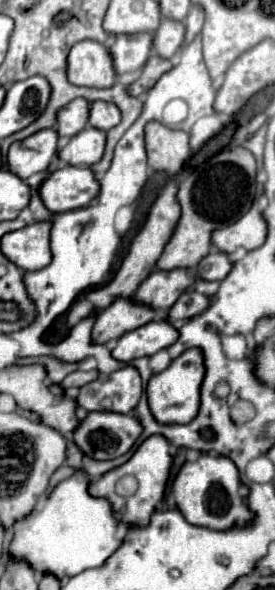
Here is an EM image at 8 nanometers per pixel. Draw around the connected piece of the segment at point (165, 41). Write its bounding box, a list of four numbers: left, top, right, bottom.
[154,20,184,58]

